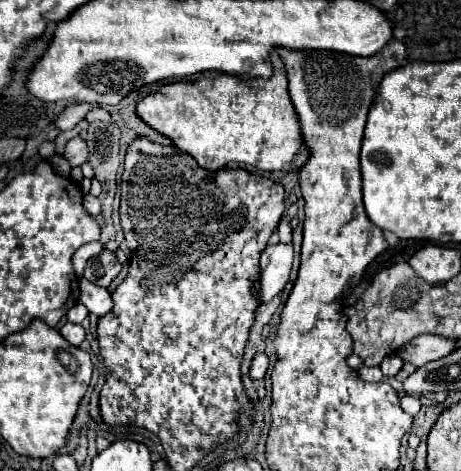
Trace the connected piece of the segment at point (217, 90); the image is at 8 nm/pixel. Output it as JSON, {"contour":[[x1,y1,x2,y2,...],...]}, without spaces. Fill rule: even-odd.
{"contour":[[277,51,271,53,271,61,273,61,273,77,269,81,259,79,257,83,249,83,249,81,239,81,237,77,231,75,219,75,213,79,203,77,199,81,165,83,161,85,159,91,149,93,145,99,141,99,137,103,135,113,143,123,153,127,161,135,169,137,175,147,197,159,199,167,203,169,217,171,225,167,229,161,237,161,253,165,261,171,299,171,307,163,309,151,307,145,303,143,299,117,295,113,295,107,287,91,285,65]]}

